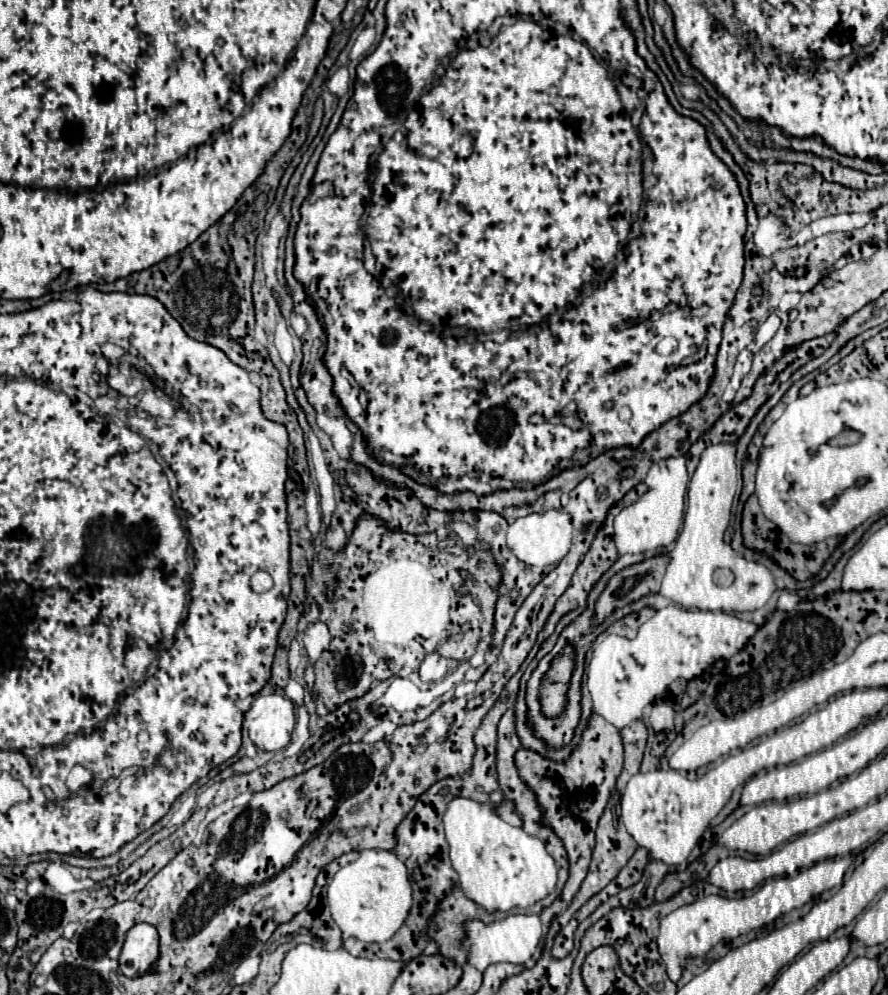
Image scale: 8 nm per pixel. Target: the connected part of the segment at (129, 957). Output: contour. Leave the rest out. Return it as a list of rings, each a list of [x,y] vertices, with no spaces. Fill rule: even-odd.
[[[140,923],[126,933],[126,943],[120,953],[120,971],[134,979],[152,969],[160,957],[158,931],[154,925]]]

